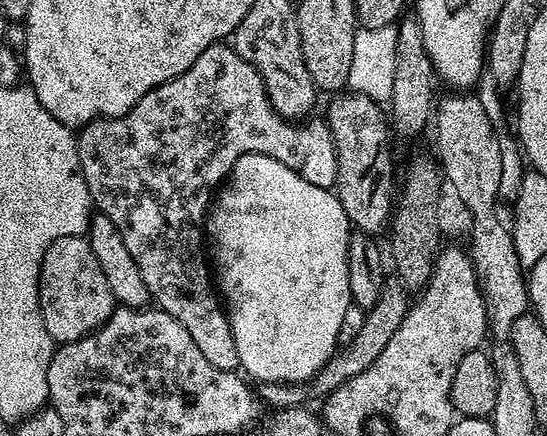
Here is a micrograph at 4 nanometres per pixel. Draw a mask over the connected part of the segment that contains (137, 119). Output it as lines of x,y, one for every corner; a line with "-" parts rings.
215,44
204,48
204,52
200,52
200,56
196,56
196,64
192,64
192,68
188,68
188,72
152,88
152,92
144,95
124,117
98,118
95,122
90,122
81,127
77,131
76,137
78,139
80,164
84,172
84,180
88,184
91,203
96,207
97,213
108,216
112,220
112,224
116,224
116,228
120,228
120,236
124,236
124,245
128,247
128,252
132,252
132,260
136,260
136,264
140,268
140,276
144,276
144,284
148,284
148,292
151,299
156,303
157,309
168,312
168,316
180,320
180,324
184,324
184,328
188,328
188,336
192,336
192,340
196,340
196,348
200,348
200,352
204,352
205,358
211,364
216,364
216,368
237,371
239,364
236,340
232,336
230,319
227,318
223,303
216,293
216,286
212,281
212,270
208,265
208,250
204,245
202,229
204,219
208,213
206,189
209,186
214,186
213,188
221,187
224,179
236,164
236,160
240,160
240,156
245,154
272,156
272,160
280,160
280,164
285,164
287,168
292,168
292,172
304,176
304,180
308,180
308,184
316,184
325,190
331,189
338,181
338,153
334,147
334,137
330,131
329,122
322,116
318,116
318,118
317,116
311,116
299,122
282,118
272,108
272,104
268,100
264,80
260,80
260,72
256,72
256,68
252,64
248,64
248,60
244,60
244,56
240,56
234,50
233,45

